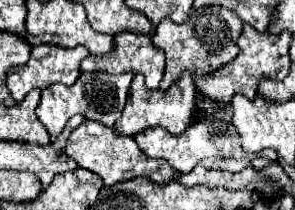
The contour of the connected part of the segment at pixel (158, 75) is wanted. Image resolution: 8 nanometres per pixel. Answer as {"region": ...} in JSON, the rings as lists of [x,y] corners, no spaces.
{"region":[[[117,33],[109,53],[89,55],[81,61],[81,71],[95,69],[107,69],[107,73],[143,73],[147,87],[157,89],[163,79],[165,53],[149,41],[149,35]]]}

